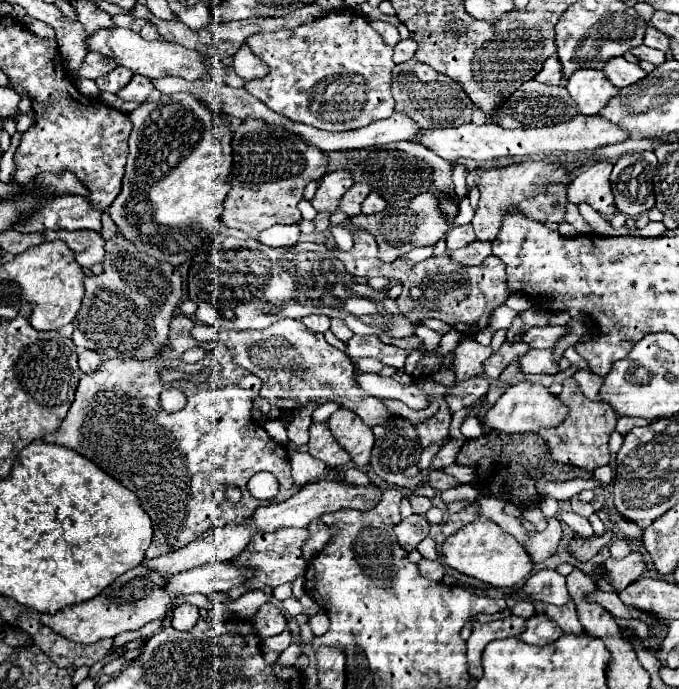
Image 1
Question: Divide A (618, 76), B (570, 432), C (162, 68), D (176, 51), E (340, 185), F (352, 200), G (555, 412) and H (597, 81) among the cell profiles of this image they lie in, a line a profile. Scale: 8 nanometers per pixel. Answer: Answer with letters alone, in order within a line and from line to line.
A
B
C D
E
F
G
H

